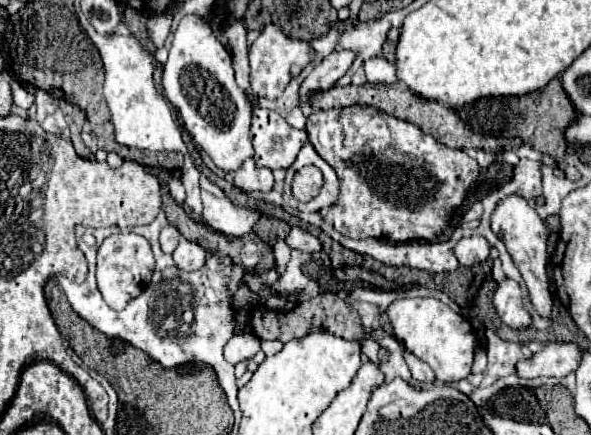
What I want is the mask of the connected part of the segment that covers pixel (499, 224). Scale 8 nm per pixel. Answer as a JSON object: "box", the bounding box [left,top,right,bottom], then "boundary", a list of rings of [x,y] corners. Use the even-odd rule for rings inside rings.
{"box":[492,194,552,318],"boundary":[[[512,194],[508,198],[504,198],[494,214],[492,214],[492,230],[504,240],[514,264],[518,266],[526,288],[528,288],[528,298],[532,302],[532,306],[536,308],[536,312],[542,318],[552,318],[552,296],[548,290],[548,276],[546,276],[546,262],[548,262],[548,252],[546,252],[546,238],[548,238],[548,230],[542,222],[542,218],[536,214],[536,210],[532,206],[526,204],[526,200],[518,194]]]}

